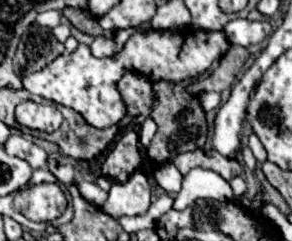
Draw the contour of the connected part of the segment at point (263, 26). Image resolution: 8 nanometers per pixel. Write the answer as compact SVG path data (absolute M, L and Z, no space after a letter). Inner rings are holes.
M234 19L230 25L226 25L226 37L230 43L250 47L262 43L272 33L270 21L246 21L246 19Z

